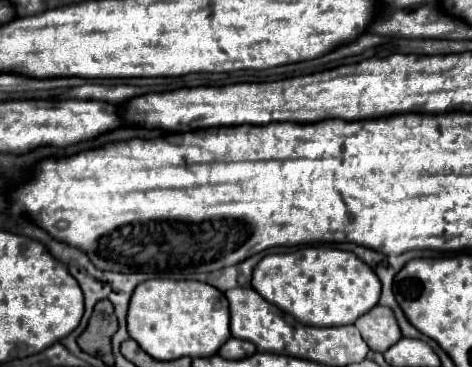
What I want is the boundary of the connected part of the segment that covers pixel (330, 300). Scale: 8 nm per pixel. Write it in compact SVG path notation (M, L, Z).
M309 245L285 253L265 255L253 271L253 289L269 303L295 317L299 323L315 327L337 327L355 323L379 301L381 281L373 269L351 251L325 245Z

